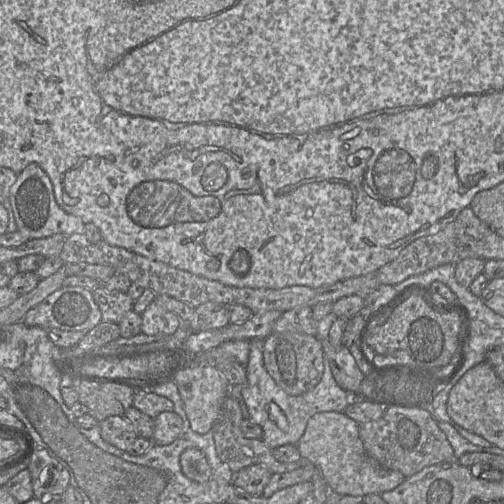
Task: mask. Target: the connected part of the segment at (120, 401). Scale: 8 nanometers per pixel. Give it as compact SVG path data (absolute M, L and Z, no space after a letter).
M89 378L70 380L79 393L79 400L86 405L89 413L96 418L98 422L105 420L110 416L123 415L125 411L133 405L134 395L138 387L127 383L117 381L101 381Z

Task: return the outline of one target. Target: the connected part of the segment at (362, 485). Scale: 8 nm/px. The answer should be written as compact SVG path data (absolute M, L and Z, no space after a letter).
M328 411L313 415L296 446L302 459L313 463L330 490L339 494L362 497L371 493L381 494L393 490L406 478L400 471L382 467L366 453L357 422L344 412Z

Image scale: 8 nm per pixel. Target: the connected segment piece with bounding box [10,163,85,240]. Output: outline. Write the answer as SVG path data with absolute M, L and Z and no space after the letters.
M36 163L29 164L10 190L10 203L18 231L29 240L55 234L84 234L85 223L80 217L65 212L57 203L54 186L48 174Z

